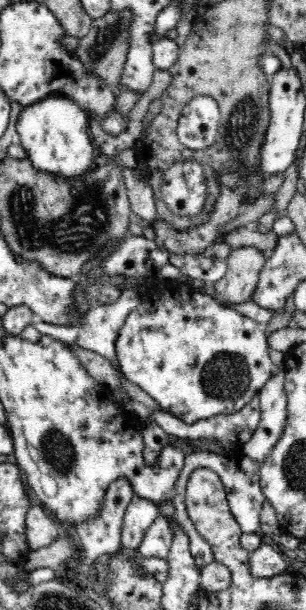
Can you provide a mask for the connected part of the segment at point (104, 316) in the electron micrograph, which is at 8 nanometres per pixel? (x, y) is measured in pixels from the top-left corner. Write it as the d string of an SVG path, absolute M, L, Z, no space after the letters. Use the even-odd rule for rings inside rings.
M128 289L124 291L114 303L90 308L89 311L86 312L87 317L85 317L85 323L83 323L81 327L71 327L71 329L70 327L58 327L51 323L39 321L37 317L32 318L30 325L35 327L43 336L51 336L55 340L64 341L64 343L72 343L83 349L89 349L99 355L104 355L109 361L112 361L114 368L119 371L119 364L117 364L117 360L115 360L115 344L113 344L113 341L117 338L119 329L123 327L127 315L131 314L131 309L135 309L141 301L142 290Z

